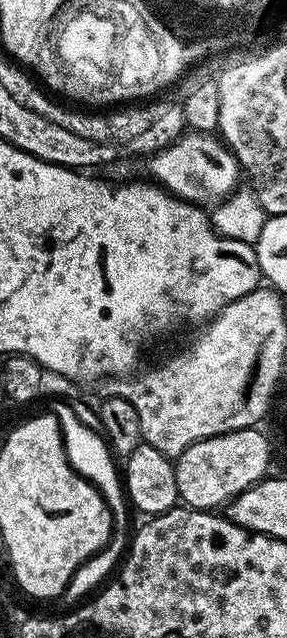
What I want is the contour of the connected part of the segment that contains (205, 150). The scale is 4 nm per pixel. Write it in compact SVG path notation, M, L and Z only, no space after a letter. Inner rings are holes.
M187 131L174 144L149 158L150 173L157 184L176 197L191 203L217 202L239 188L240 166L233 153L214 133Z

